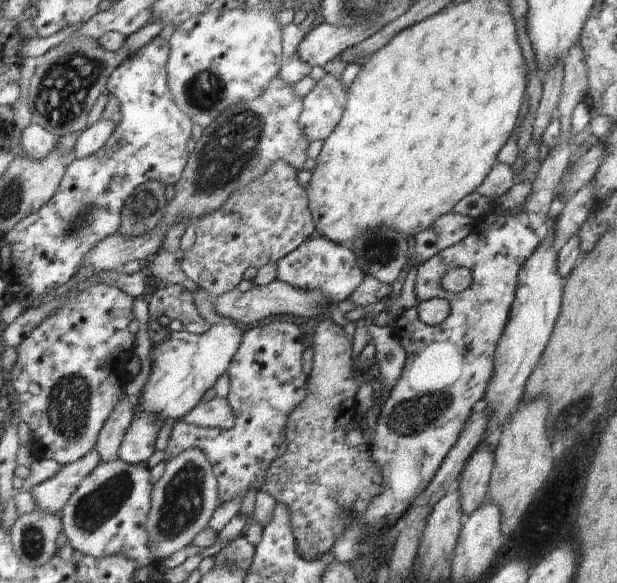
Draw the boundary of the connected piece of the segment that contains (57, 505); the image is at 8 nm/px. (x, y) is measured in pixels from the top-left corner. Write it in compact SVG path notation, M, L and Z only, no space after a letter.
M91 449L83 459L62 467L57 475L34 486L29 495L37 501L37 510L56 515L62 513L69 497L77 491L81 481L99 465L99 453Z

